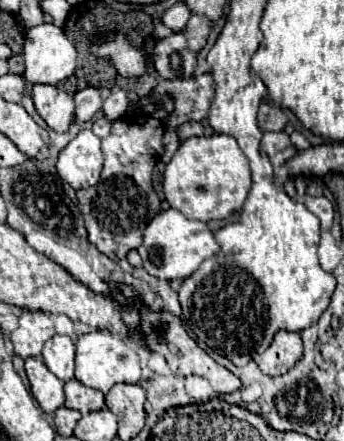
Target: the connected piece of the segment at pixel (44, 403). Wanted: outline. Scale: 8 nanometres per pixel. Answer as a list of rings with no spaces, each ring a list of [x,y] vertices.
[[[27,358],[25,372],[31,384],[31,392],[45,414],[53,414],[65,404],[63,382],[53,372],[49,372],[41,358]]]

